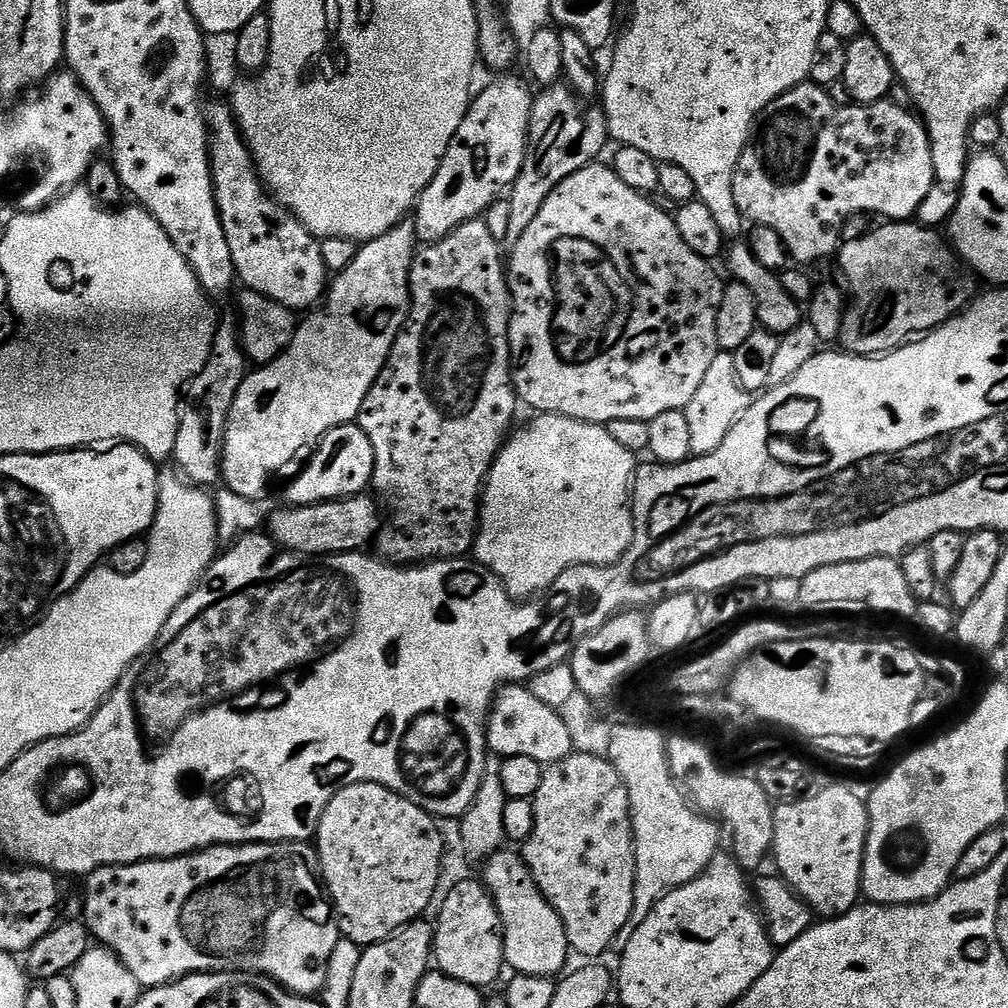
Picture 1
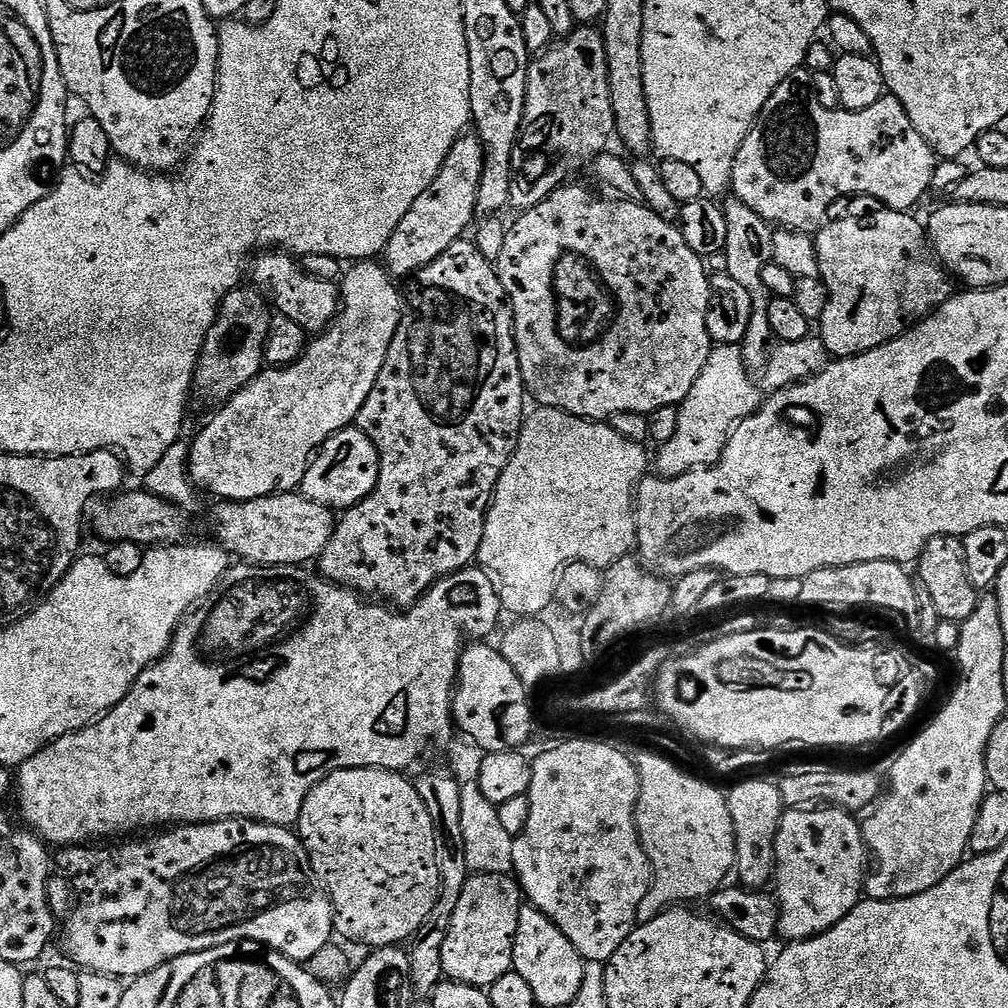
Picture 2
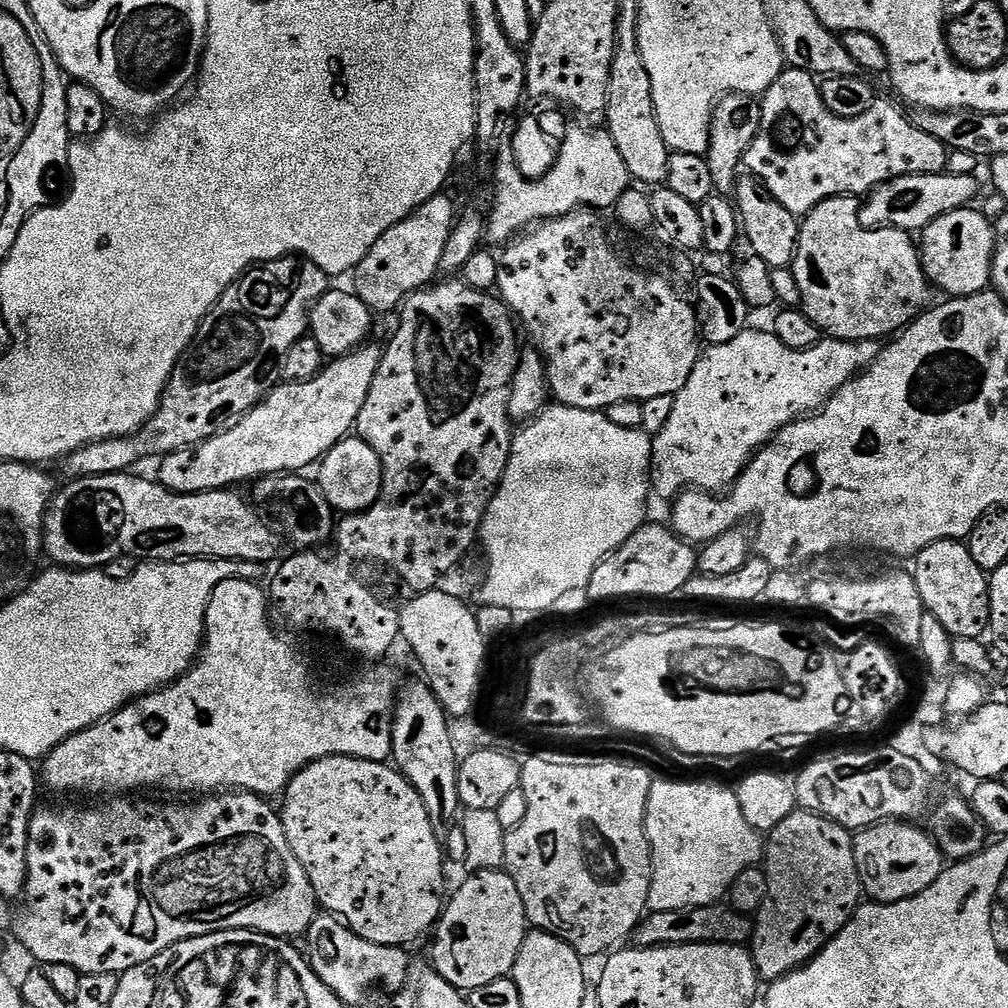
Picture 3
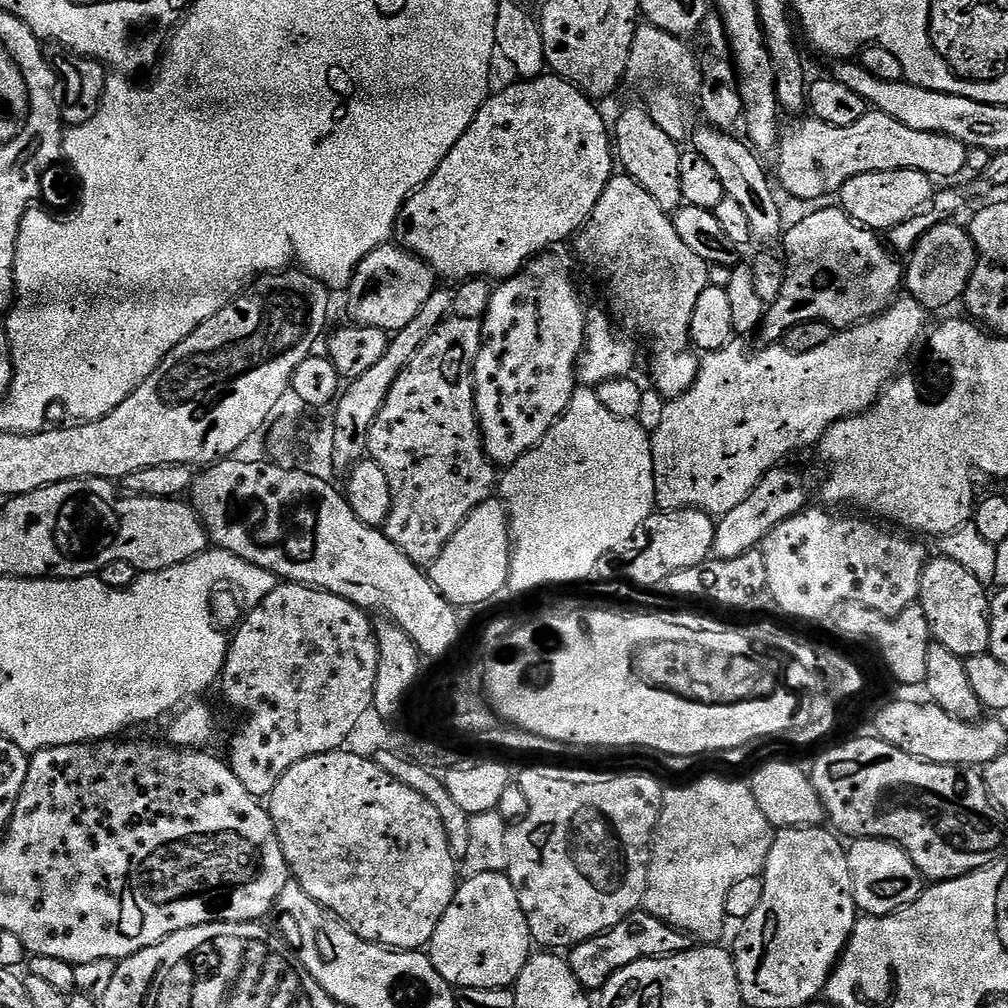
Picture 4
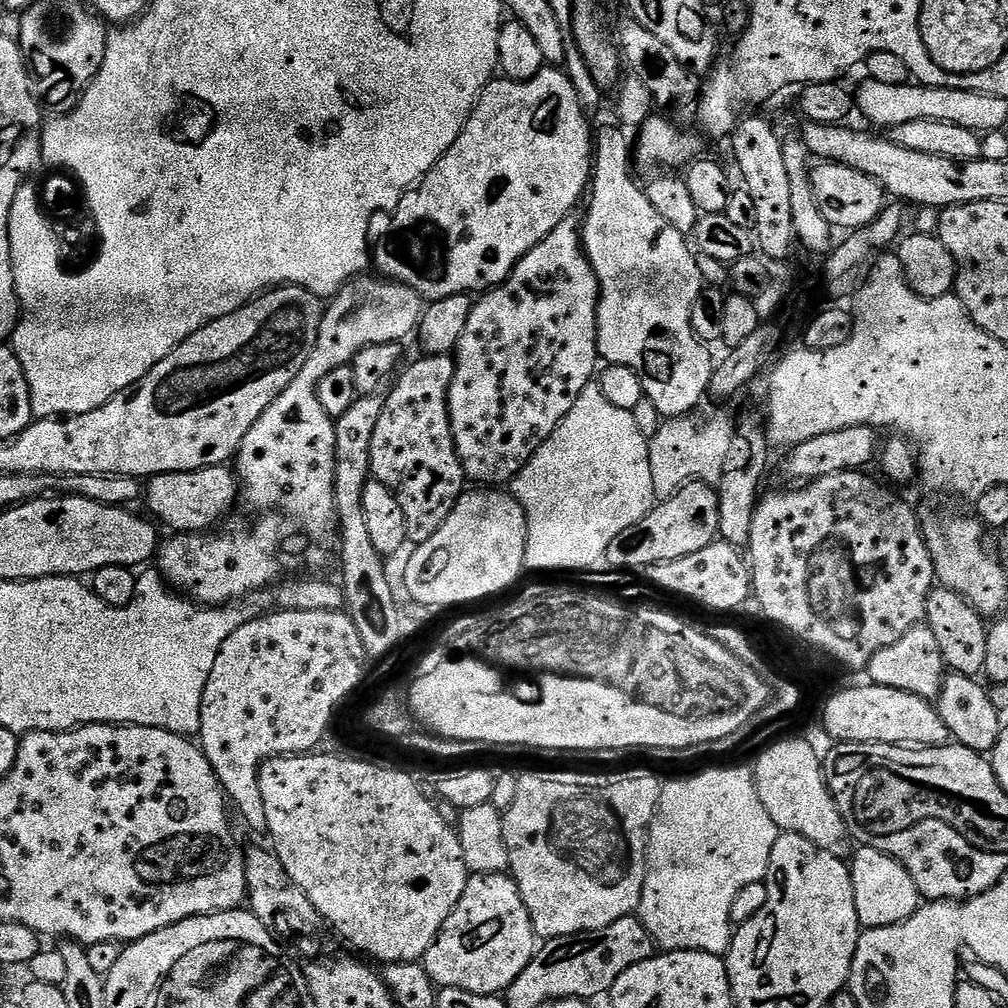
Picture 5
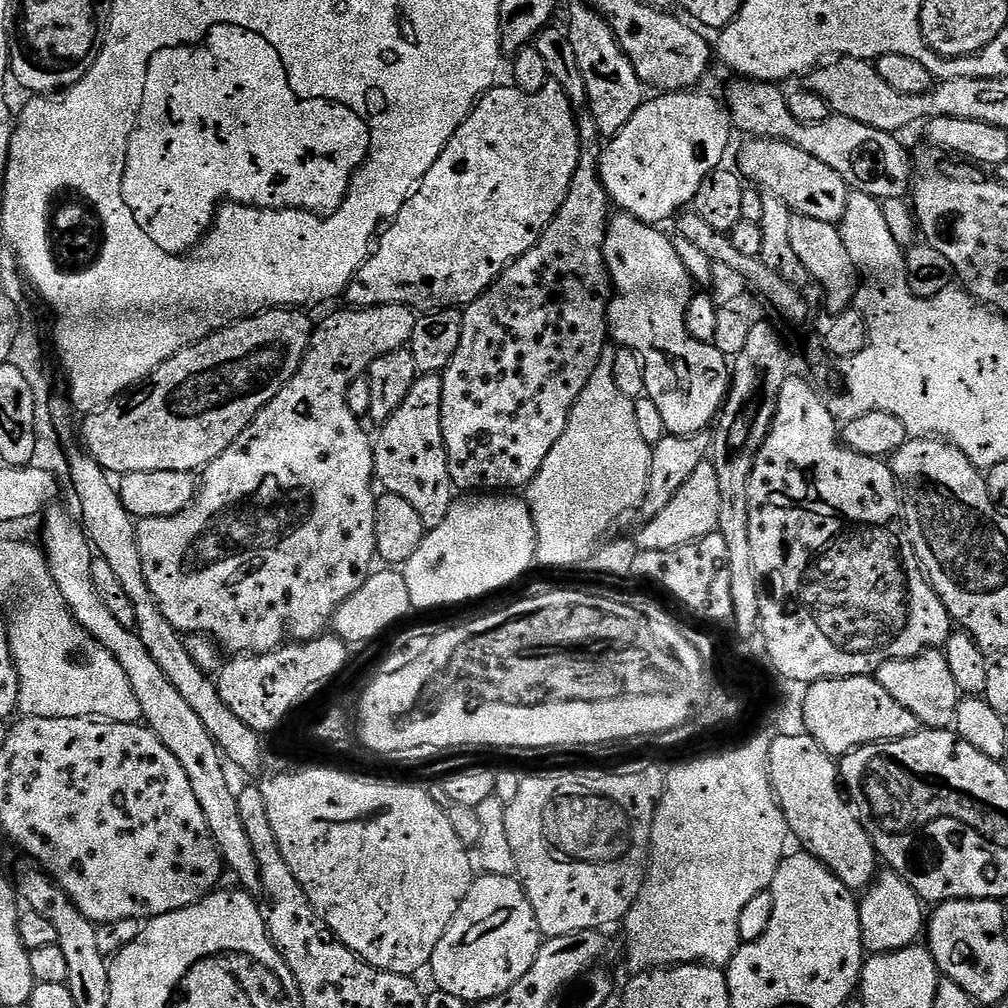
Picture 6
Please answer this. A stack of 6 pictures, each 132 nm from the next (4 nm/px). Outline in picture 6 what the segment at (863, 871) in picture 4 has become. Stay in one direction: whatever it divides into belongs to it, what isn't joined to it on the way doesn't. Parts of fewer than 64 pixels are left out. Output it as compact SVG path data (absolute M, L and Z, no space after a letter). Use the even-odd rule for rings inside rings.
M881 871L875 883L859 897L858 903L865 953L879 954L896 952L900 948L911 948L919 941L916 940L919 936L921 939L922 933L925 931L925 901L920 899L920 895L897 872Z

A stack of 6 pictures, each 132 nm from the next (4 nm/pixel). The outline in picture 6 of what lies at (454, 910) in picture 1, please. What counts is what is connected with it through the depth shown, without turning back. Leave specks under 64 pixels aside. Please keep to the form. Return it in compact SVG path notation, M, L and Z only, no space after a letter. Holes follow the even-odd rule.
M480 874L473 879L470 890L446 934L442 934L442 942L432 955L430 973L436 979L435 987L446 994L454 994L458 998L468 1000L474 1006L486 998L494 998L494 994L502 994L502 990L510 990L530 966L534 966L534 958L542 943L540 927L534 918L534 910L530 906L528 896L524 893L524 885L512 876L494 876Z

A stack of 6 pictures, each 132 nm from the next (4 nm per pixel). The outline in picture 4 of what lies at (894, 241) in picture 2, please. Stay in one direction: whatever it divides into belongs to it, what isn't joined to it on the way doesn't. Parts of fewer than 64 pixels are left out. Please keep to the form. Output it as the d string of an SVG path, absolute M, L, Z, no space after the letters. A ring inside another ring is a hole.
M839 206L820 208L802 217L792 229L789 227L782 236L784 286L780 297L767 305L764 323L758 329L758 336L764 339L761 341L768 346L779 345L787 332L802 322L825 320L833 329L843 330L861 324L869 316L885 312L901 295L906 272L901 261L886 247L885 241L876 236L879 235L873 229L861 228Z

